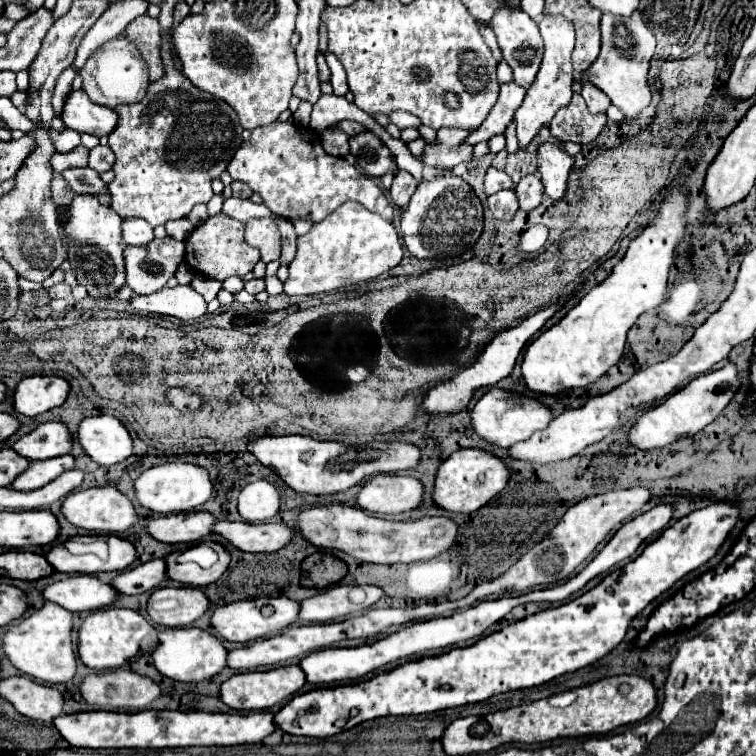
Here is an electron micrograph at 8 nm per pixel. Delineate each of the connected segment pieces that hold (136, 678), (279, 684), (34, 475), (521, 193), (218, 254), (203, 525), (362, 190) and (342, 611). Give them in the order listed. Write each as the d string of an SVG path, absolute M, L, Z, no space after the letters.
M129 669L89 673L81 681L79 691L87 703L129 711L139 711L161 695L157 683Z
M285 665L285 667L269 669L269 671L249 671L249 673L239 673L229 677L219 689L219 699L227 707L237 711L261 711L291 697L303 685L305 685L305 673L299 669L299 665Z
M61 455L57 459L45 459L45 461L33 461L9 487L15 491L33 491L41 485L47 485L55 477L59 477L63 471L69 471L75 467L73 455Z
M527 175L523 177L517 187L515 187L515 193L517 193L517 199L519 199L519 209L523 211L531 211L535 207L541 205L543 201L543 183L537 175Z
M217 213L195 227L195 231L185 239L185 263L195 269L199 275L213 277L217 281L225 281L227 277L245 277L253 271L253 267L259 261L259 251L255 247L249 247L243 239L245 223L231 219L225 213Z
M193 511L181 515L165 515L149 519L145 531L161 543L195 543L197 539L209 535L209 527L215 517L207 511Z
M275 121L253 129L251 137L243 141L233 155L227 171L233 179L247 183L255 193L259 193L273 213L289 221L307 219L315 225L345 201L357 201L387 221L393 219L393 207L387 195L371 177L361 175L343 157L327 155L317 133L313 137L311 129L297 127L291 121Z
M335 585L301 601L299 619L305 623L341 621L343 617L375 605L383 589L375 585Z

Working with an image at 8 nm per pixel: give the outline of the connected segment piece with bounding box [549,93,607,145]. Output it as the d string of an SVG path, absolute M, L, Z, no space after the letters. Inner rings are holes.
M579 93L573 95L569 107L563 107L551 121L549 131L559 141L573 141L573 143L591 143L603 131L607 123L605 115L589 115L585 101Z

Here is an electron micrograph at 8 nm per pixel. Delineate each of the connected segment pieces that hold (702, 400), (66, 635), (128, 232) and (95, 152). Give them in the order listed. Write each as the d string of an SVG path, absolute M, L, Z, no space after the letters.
M727 363L725 367L713 373L699 375L697 379L689 381L683 389L669 395L659 407L643 413L635 421L635 425L629 429L629 435L627 435L629 445L641 451L651 451L651 449L661 449L665 445L671 445L677 439L693 437L697 431L707 427L727 407L727 403L731 401L739 385L741 381L737 377L737 367L733 363Z
M45 603L39 611L29 617L11 623L1 639L1 647L5 657L17 667L21 673L31 675L37 681L57 685L67 683L75 675L75 653L71 643L71 627L73 627L71 611L57 607L57 603Z
M127 219L123 221L123 241L125 245L133 247L145 247L155 239L153 227L145 223L143 219Z
M97 145L89 151L89 167L95 169L97 173L109 171L113 167L113 153L109 151L109 147Z

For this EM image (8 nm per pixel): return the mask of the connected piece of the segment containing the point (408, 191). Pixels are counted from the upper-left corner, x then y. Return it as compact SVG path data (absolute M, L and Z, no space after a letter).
M399 171L389 189L389 197L397 207L405 207L409 203L411 195L415 193L415 189L417 189L417 181L407 171Z

